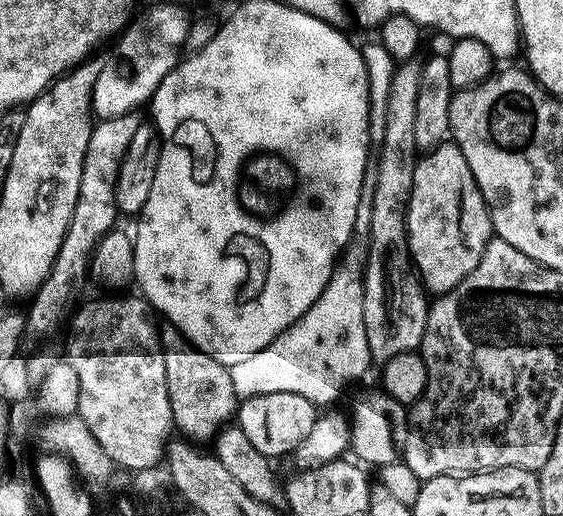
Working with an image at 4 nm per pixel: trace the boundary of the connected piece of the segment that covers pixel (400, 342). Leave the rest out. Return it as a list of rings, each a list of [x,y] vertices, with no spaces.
[[[417,60],[413,61],[404,61],[401,62],[395,68],[394,78],[392,79],[392,87],[388,91],[388,115],[386,116],[386,127],[384,131],[384,139],[382,140],[380,146],[380,152],[382,154],[377,154],[376,157],[376,168],[378,171],[378,178],[376,179],[376,199],[372,199],[372,223],[370,224],[370,243],[375,254],[379,253],[380,256],[386,257],[386,326],[377,334],[376,332],[371,336],[370,339],[370,359],[371,362],[378,363],[389,363],[398,357],[402,353],[412,353],[415,352],[421,346],[422,340],[424,339],[424,327],[428,323],[428,311],[431,307],[431,302],[426,301],[428,298],[427,290],[424,288],[421,280],[415,276],[416,270],[410,259],[410,248],[406,245],[406,204],[408,199],[412,195],[412,179],[414,178],[414,167],[416,164],[416,150],[418,149],[418,144],[416,143],[416,95],[420,92],[420,75],[422,74],[422,66]]]

